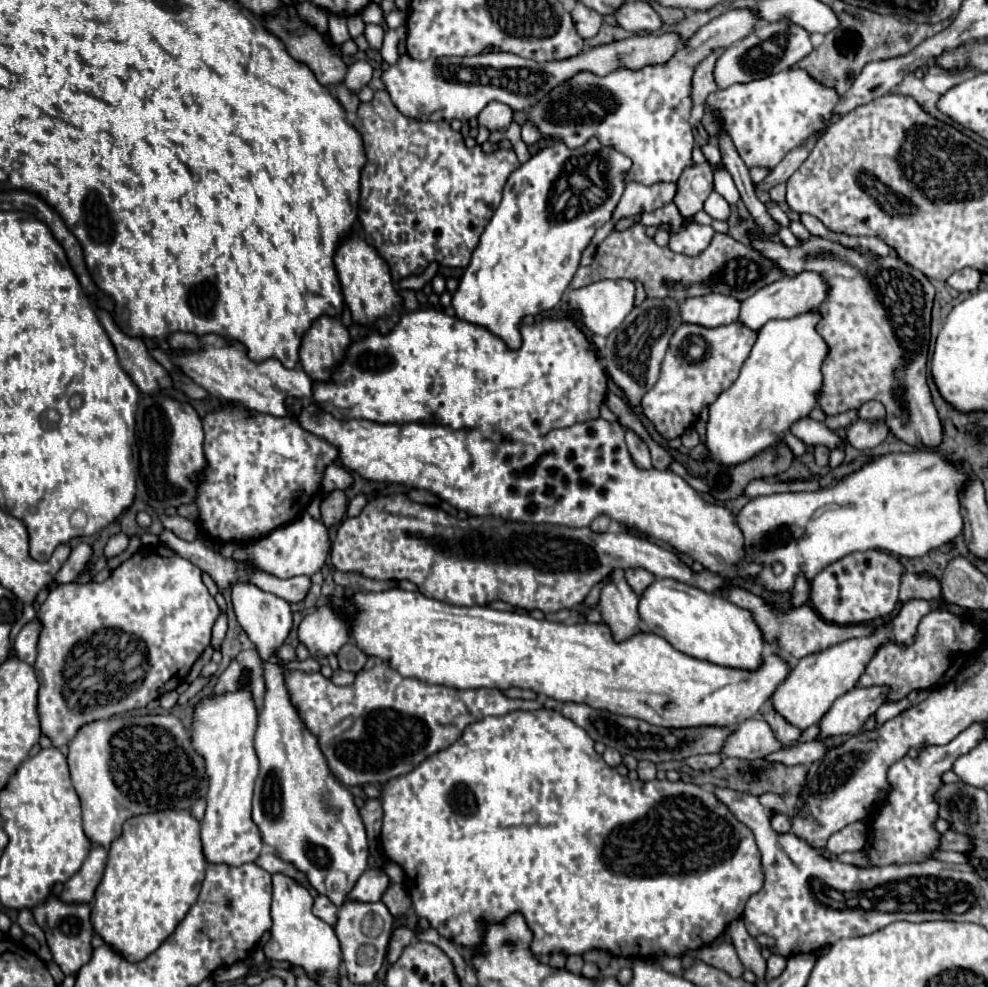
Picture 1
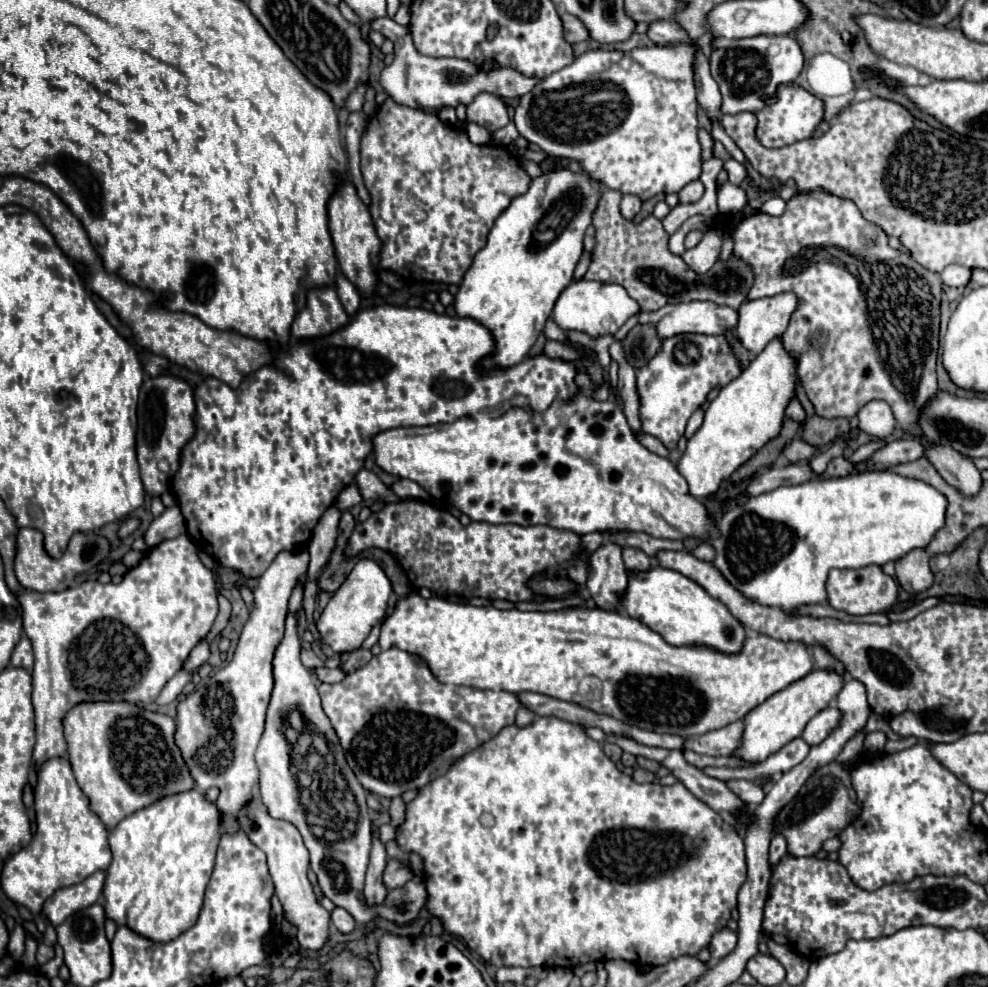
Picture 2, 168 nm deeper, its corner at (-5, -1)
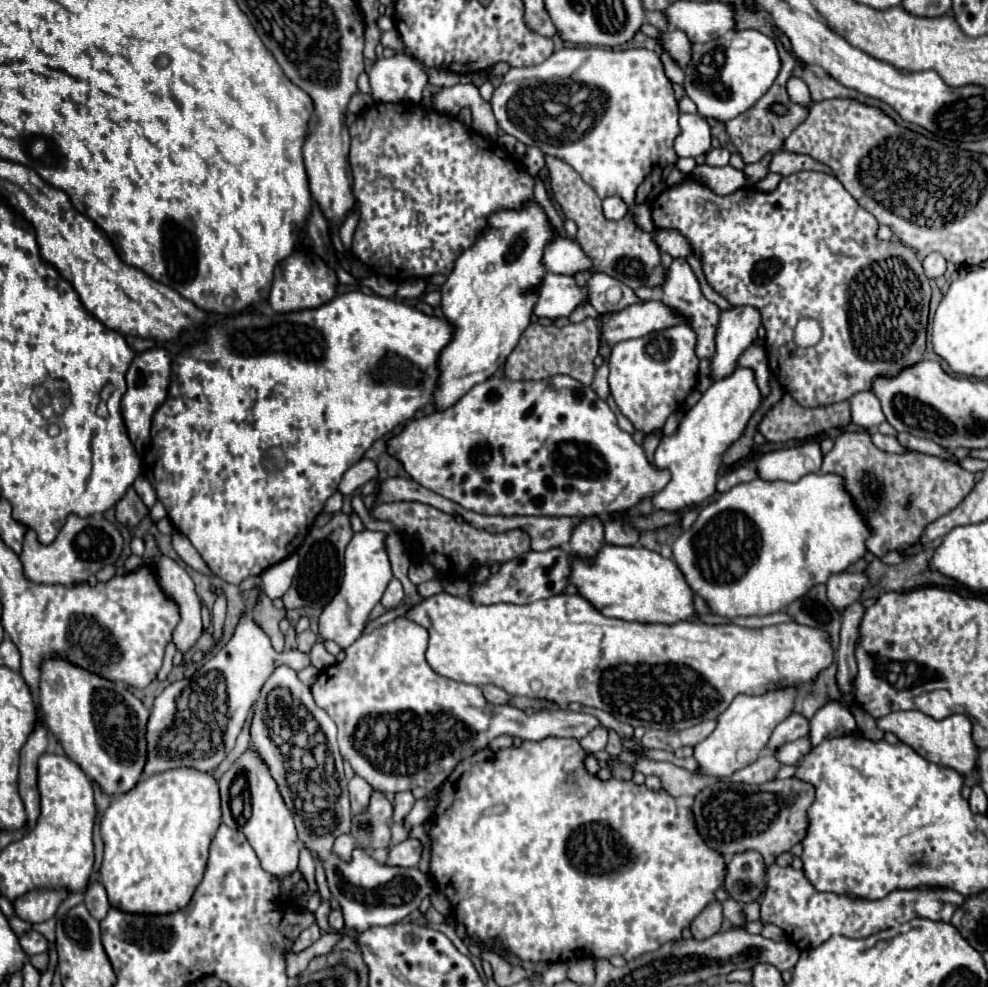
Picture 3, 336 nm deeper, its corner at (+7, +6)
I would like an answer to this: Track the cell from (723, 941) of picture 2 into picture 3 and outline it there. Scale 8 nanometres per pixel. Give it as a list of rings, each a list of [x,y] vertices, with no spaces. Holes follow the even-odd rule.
[[[712,901],[692,923],[690,923],[690,931],[694,935],[694,939],[708,939],[712,937],[712,933],[718,933],[722,929],[722,903],[720,901]]]

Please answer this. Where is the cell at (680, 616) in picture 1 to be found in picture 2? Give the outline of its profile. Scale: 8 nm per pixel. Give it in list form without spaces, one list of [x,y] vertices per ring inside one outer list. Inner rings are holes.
[[[652,566],[648,572],[632,574],[628,572],[628,590],[622,596],[622,610],[648,624],[654,632],[660,632],[664,640],[672,646],[706,646],[724,654],[740,654],[746,630],[744,626],[728,612],[728,608],[712,598],[702,586],[694,580],[682,576],[680,572]]]

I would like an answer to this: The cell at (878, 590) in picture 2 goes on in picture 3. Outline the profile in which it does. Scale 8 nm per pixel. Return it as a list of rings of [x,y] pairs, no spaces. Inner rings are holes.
[[[846,571],[836,573],[826,583],[828,599],[832,601],[832,605],[842,609],[854,603],[856,599],[860,599],[866,585],[868,585],[868,579],[862,573],[846,573]]]

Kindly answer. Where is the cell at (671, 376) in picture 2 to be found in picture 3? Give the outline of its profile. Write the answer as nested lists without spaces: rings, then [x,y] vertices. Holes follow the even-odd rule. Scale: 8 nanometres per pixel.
[[[674,325],[638,339],[616,343],[608,357],[610,393],[634,429],[652,433],[664,427],[670,413],[682,407],[686,395],[696,387],[698,357],[694,353],[696,333],[688,325]]]

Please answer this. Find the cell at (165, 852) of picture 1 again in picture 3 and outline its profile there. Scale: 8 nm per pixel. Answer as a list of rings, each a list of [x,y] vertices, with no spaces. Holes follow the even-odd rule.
[[[176,767],[176,769],[168,769],[164,773],[156,773],[152,777],[144,777],[138,781],[136,787],[132,787],[124,795],[116,797],[110,803],[110,807],[104,811],[102,825],[100,825],[100,833],[102,833],[102,841],[104,841],[104,859],[102,859],[102,867],[100,867],[100,883],[106,887],[110,905],[124,909],[126,913],[174,913],[176,909],[184,909],[184,905],[188,905],[188,901],[192,899],[194,889],[202,881],[202,875],[206,871],[208,847],[210,847],[210,843],[212,843],[220,823],[222,823],[220,817],[222,817],[222,811],[220,811],[220,793],[218,793],[216,779],[212,777],[212,773],[204,773],[204,771],[190,769],[190,767]]]

